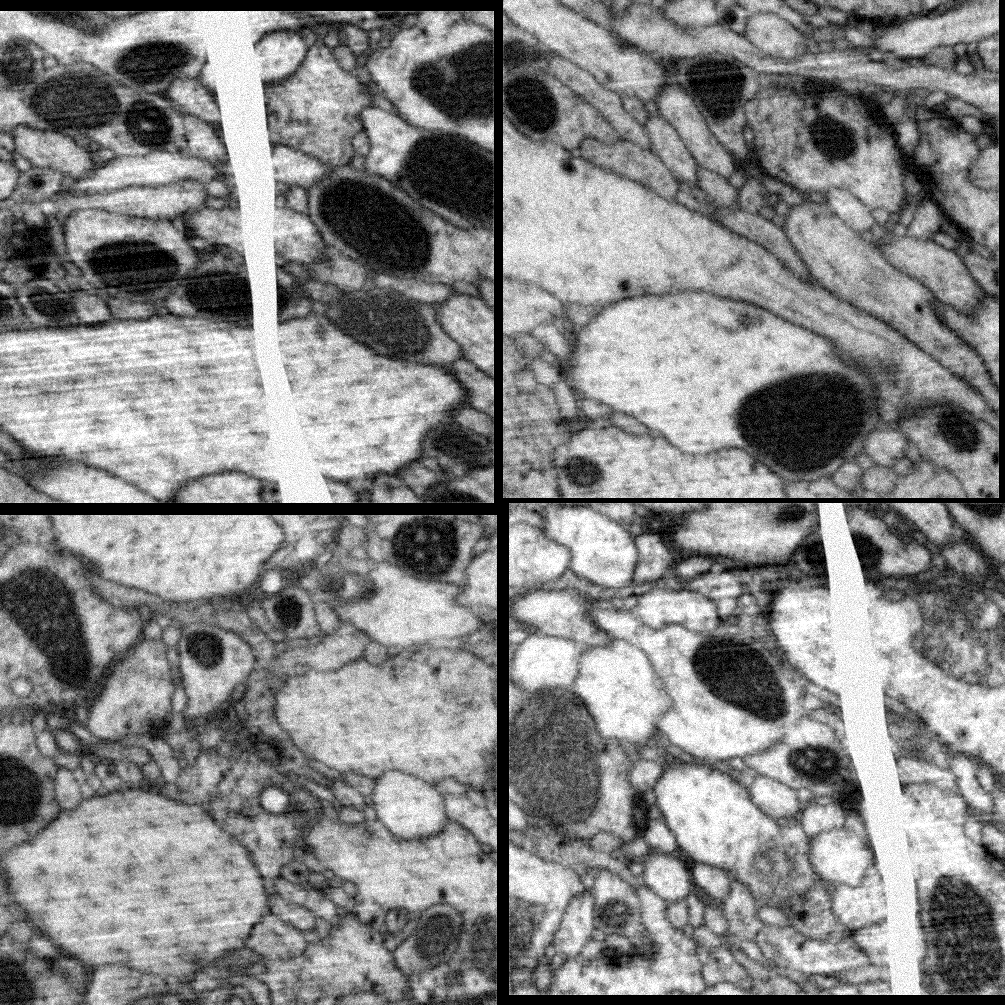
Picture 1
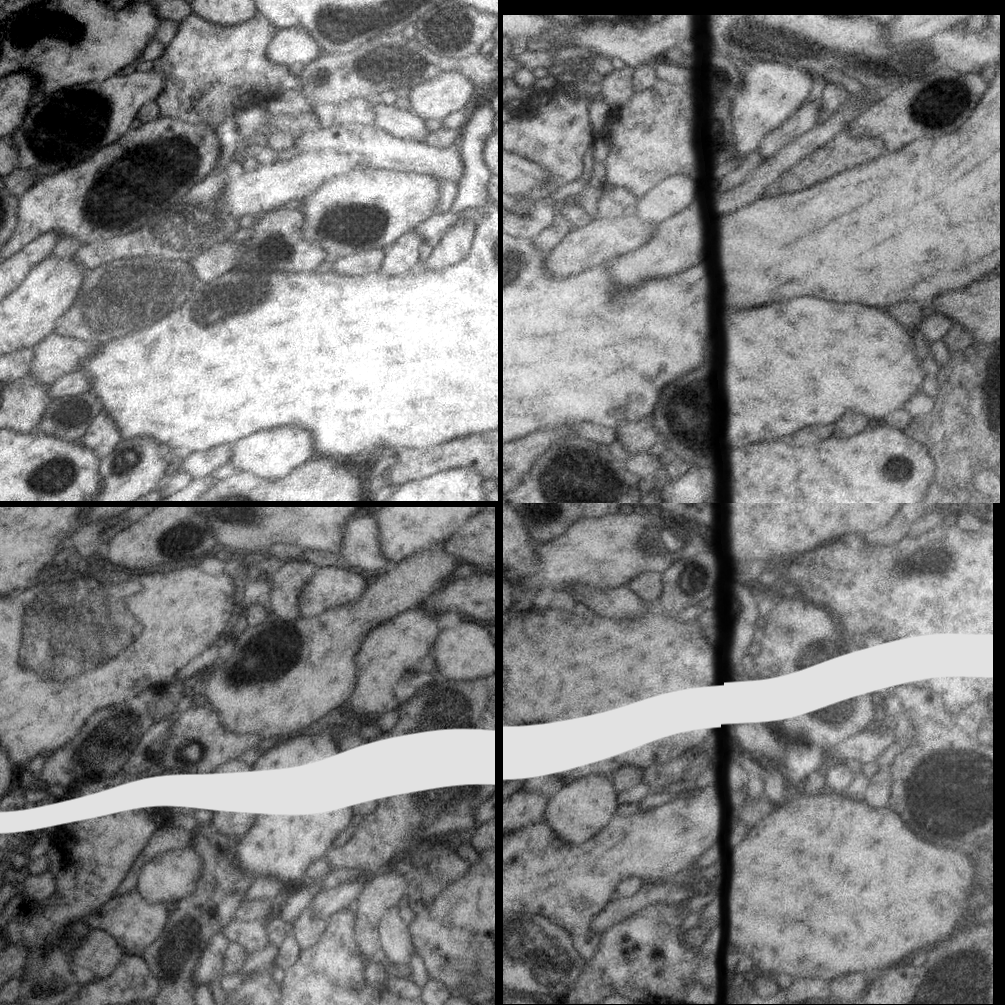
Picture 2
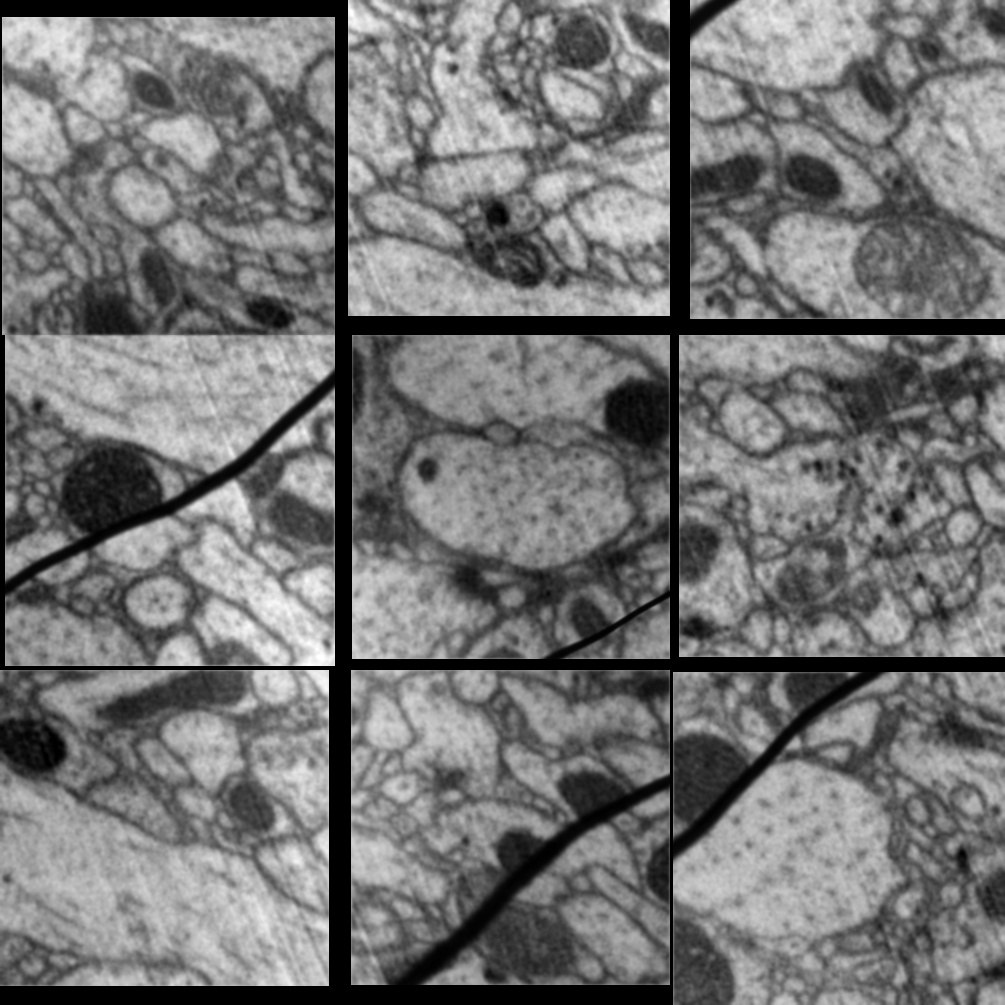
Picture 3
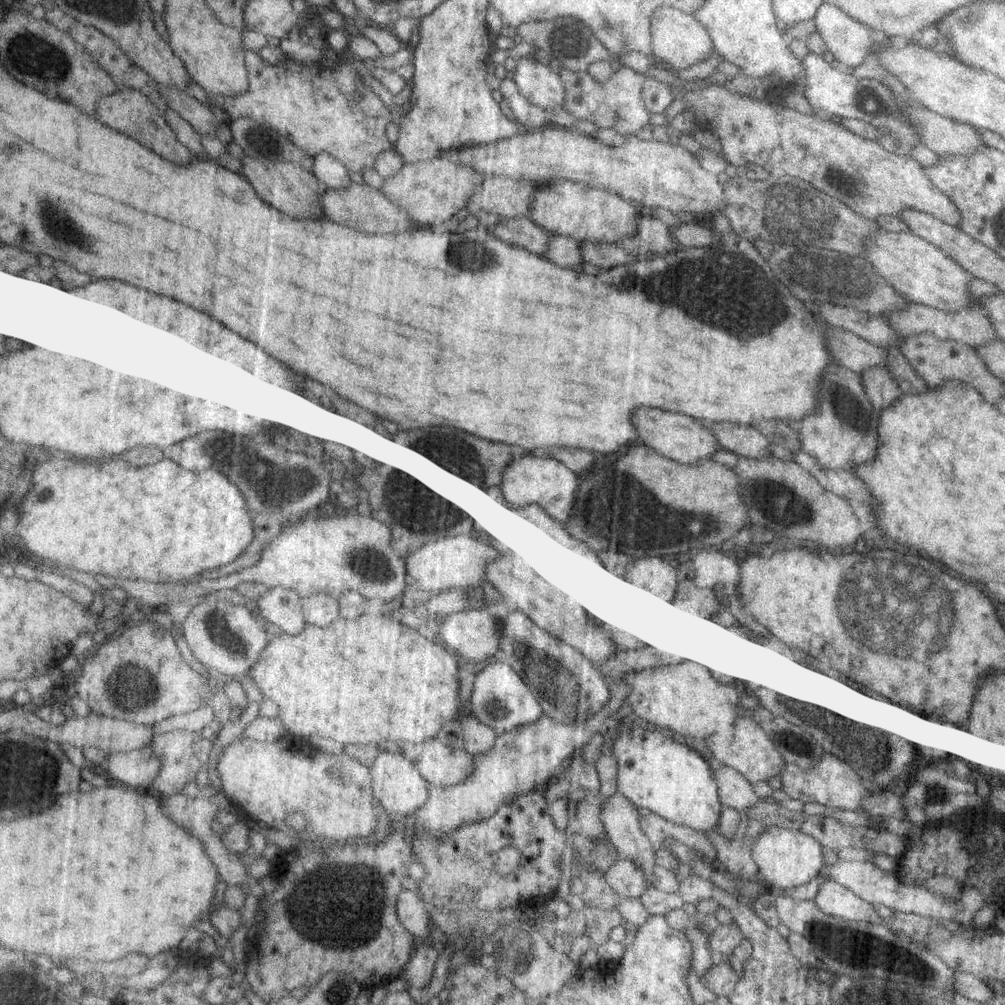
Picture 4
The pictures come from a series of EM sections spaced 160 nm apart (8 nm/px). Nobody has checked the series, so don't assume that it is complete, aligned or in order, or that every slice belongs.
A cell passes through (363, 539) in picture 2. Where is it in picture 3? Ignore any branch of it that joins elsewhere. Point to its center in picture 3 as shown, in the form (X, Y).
(282, 558)

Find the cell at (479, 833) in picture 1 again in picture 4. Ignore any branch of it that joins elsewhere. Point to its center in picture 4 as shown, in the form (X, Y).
(442, 765)

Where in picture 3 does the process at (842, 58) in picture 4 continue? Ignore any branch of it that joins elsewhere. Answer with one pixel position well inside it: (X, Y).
(553, 720)

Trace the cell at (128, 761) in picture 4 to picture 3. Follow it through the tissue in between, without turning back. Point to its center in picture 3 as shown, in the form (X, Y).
(858, 725)

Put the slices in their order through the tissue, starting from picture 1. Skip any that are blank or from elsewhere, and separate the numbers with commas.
1, 2, 3, 4

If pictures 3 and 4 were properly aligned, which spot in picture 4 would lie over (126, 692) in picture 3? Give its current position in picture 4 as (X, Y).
(143, 17)

